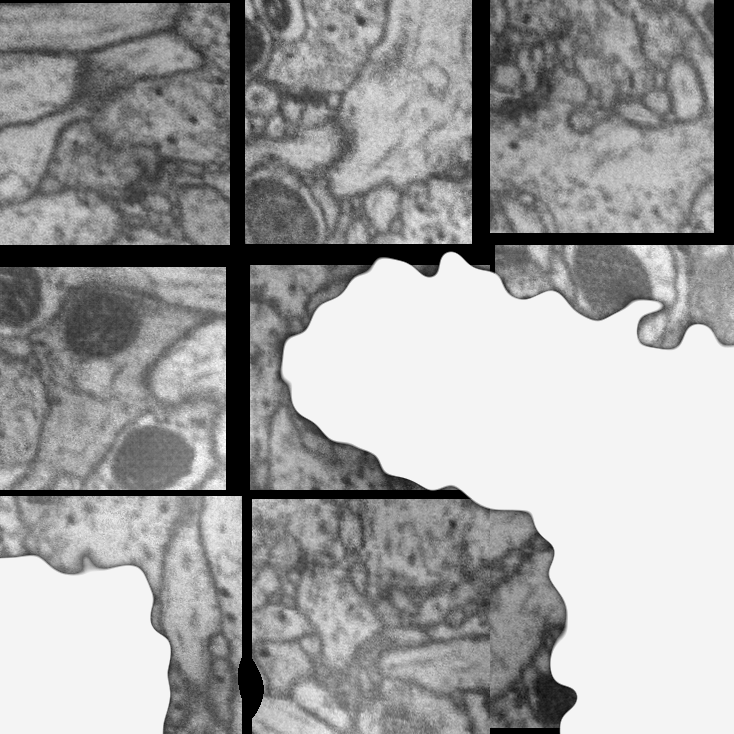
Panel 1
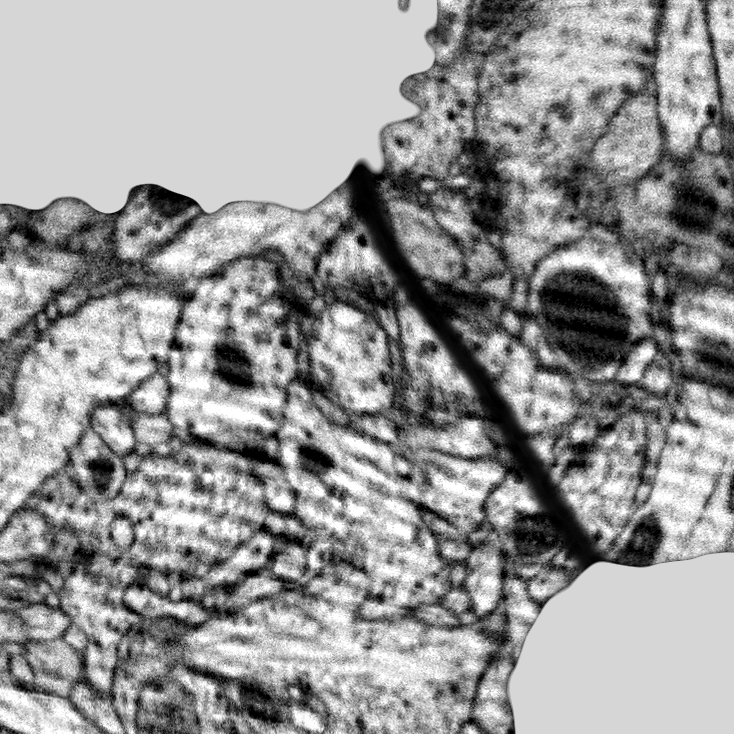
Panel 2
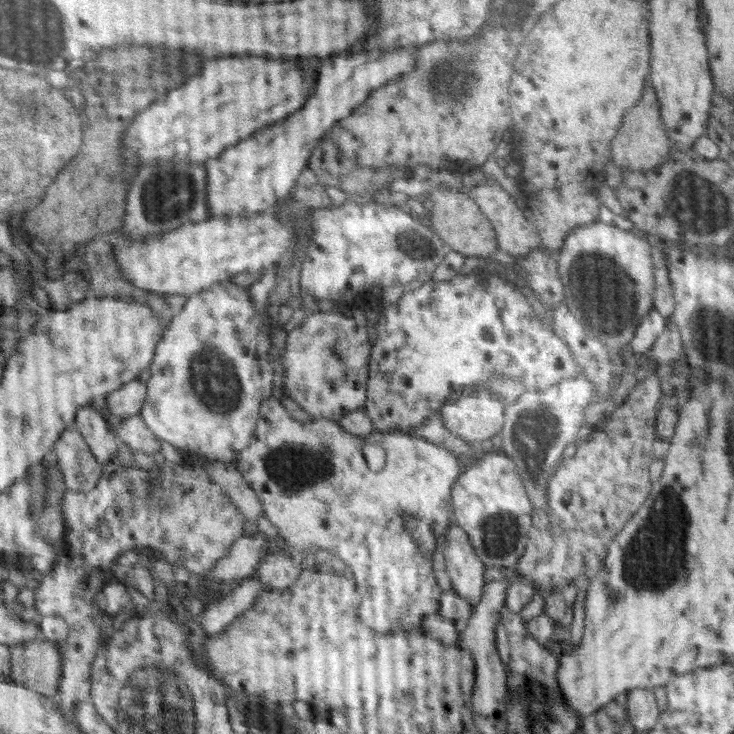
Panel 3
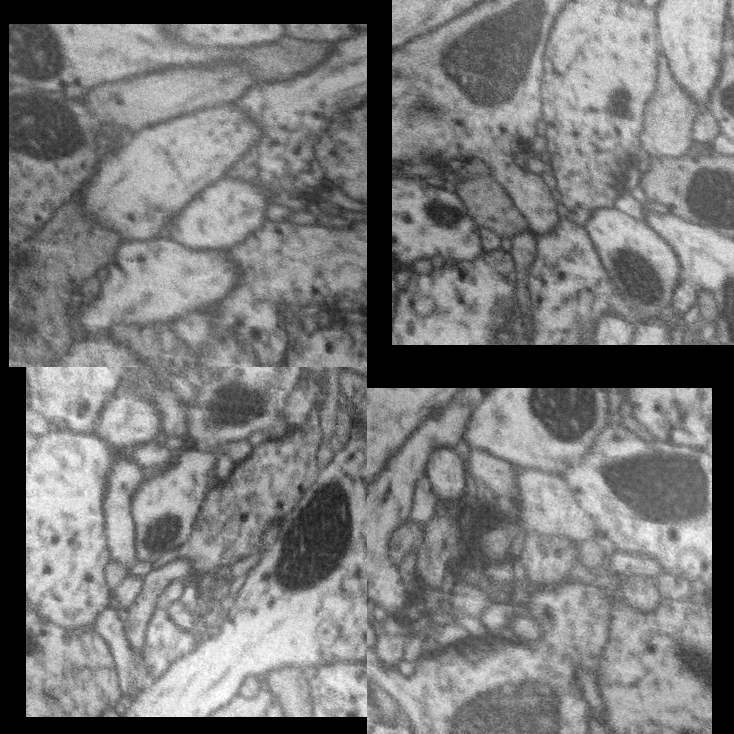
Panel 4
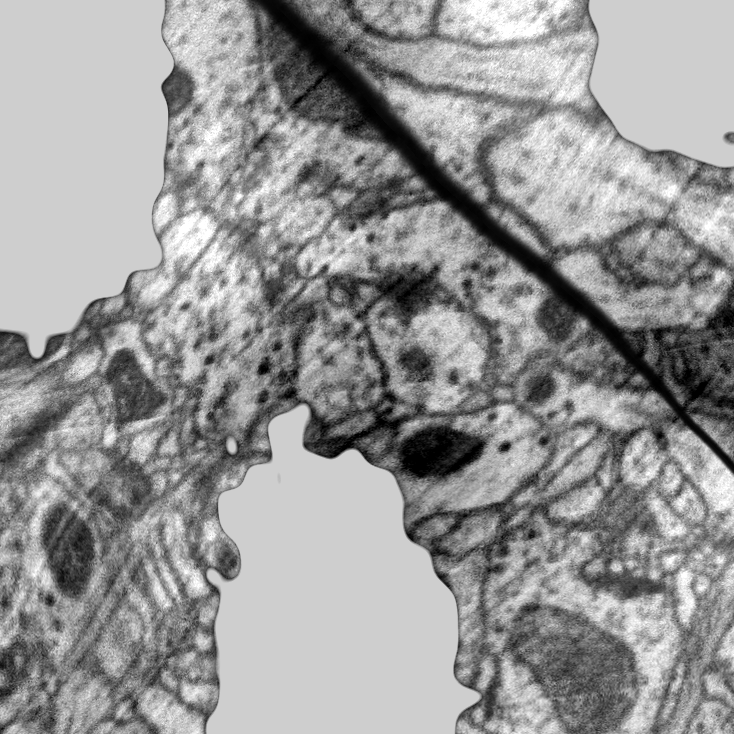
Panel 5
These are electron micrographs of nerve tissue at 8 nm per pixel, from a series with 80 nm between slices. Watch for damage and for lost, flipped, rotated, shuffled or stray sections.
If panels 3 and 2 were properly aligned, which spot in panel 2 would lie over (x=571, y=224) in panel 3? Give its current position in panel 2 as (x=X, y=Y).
(x=542, y=245)

